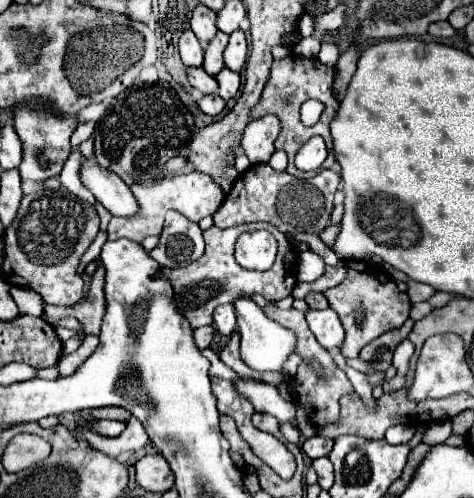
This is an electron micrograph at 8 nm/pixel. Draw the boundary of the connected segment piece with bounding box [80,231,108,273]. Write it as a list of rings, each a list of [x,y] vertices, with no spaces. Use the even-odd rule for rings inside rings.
[[[100,231],[100,233],[98,233],[98,237],[92,241],[92,245],[88,247],[88,251],[84,253],[84,257],[82,257],[82,261],[80,261],[80,273],[84,271],[84,267],[86,267],[90,261],[98,259],[98,255],[100,255],[100,247],[106,243],[106,239],[108,239],[108,235]]]

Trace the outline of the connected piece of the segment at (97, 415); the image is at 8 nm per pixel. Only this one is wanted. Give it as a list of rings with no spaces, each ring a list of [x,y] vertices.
[[[104,407],[104,409],[92,409],[90,417],[92,419],[114,419],[114,421],[128,421],[130,419],[130,411],[122,409],[122,407]]]

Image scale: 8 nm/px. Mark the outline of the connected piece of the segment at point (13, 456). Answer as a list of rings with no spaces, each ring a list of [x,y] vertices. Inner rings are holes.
[[[35,434],[16,435],[2,457],[2,465],[8,473],[24,471],[36,463],[42,463],[50,455],[50,444]]]

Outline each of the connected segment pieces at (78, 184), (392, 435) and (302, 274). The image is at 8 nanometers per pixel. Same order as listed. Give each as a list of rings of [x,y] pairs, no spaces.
[[[74,149],[72,151],[72,155],[68,157],[68,161],[66,161],[66,165],[64,165],[64,169],[62,169],[62,173],[60,173],[60,183],[62,183],[62,187],[66,187],[68,191],[72,191],[76,197],[80,197],[80,199],[84,199],[84,201],[88,201],[90,205],[94,205],[94,195],[92,195],[92,191],[82,183],[82,179],[80,179],[80,167],[82,167],[82,155],[80,155],[80,151],[78,149]]]
[[[395,425],[387,429],[384,439],[391,445],[408,442],[415,434],[414,426]]]
[[[308,249],[298,255],[298,281],[312,283],[324,275],[324,269],[326,269],[326,263],[318,253]]]

